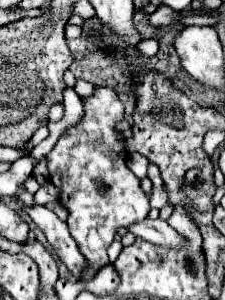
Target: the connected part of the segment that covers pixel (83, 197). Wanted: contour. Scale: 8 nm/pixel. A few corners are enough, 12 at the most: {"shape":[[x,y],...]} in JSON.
{"shape":[[111,88],[83,100],[85,118],[47,158],[69,232],[87,258],[109,264],[117,228],[151,204],[113,128]]}

